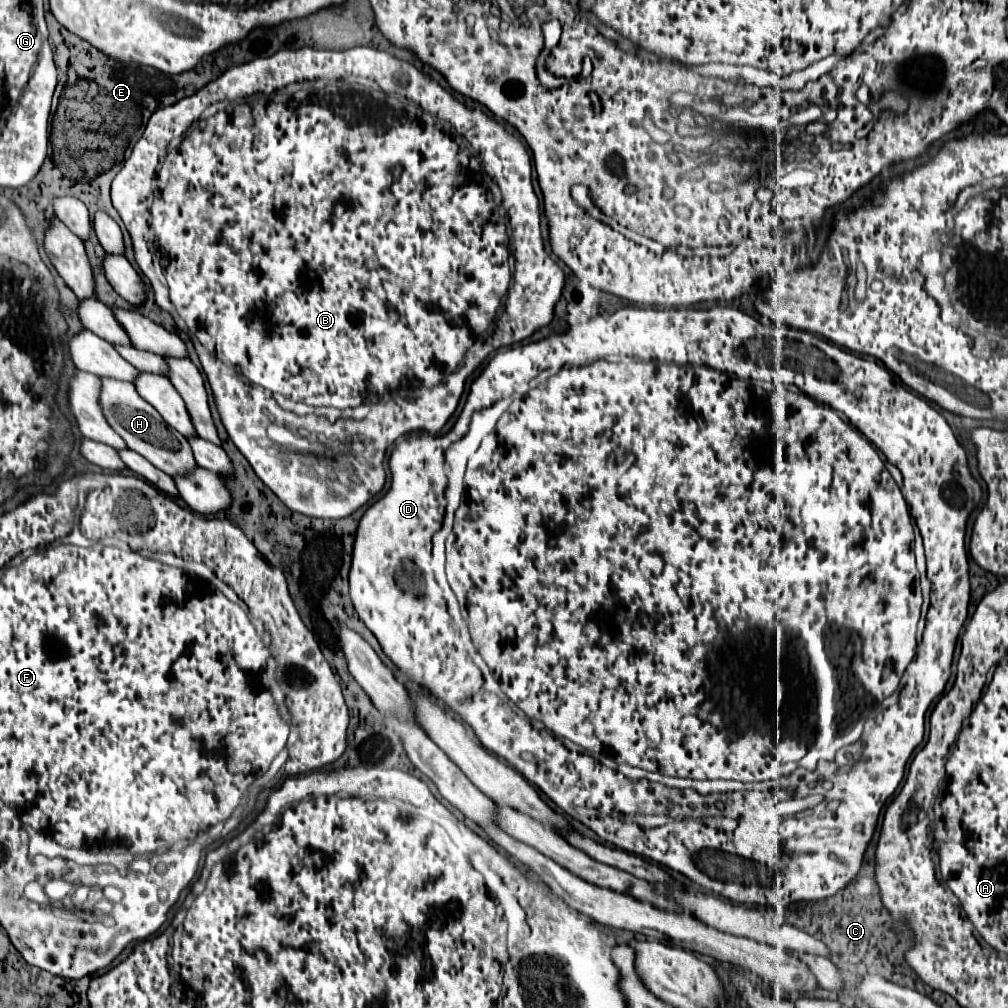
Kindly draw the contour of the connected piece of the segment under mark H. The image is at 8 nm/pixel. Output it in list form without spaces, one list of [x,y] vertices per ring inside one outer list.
[[[102,377],[102,387],[100,387],[100,407],[102,413],[108,421],[108,425],[126,441],[126,445],[146,457],[154,467],[162,469],[164,473],[172,475],[176,469],[188,469],[188,465],[196,465],[192,457],[192,449],[188,449],[188,441],[184,435],[180,435],[176,429],[164,423],[160,413],[140,399],[136,393],[134,385],[128,381],[112,379],[112,377]]]

